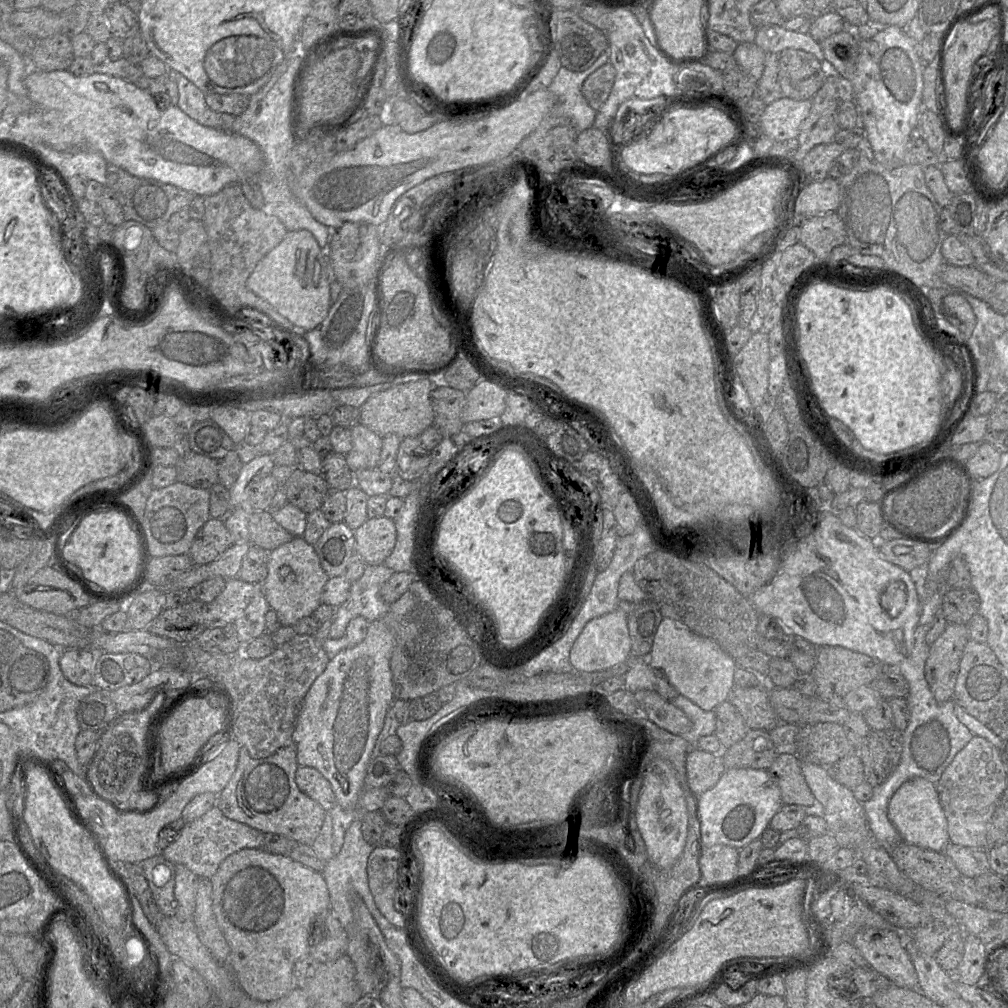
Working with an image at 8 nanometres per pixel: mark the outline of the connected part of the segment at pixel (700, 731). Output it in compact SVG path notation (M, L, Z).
M682 695L671 701L681 709L691 720L692 725L689 731L681 735L694 747L702 736L712 735L716 729L716 715L714 710L706 711Z

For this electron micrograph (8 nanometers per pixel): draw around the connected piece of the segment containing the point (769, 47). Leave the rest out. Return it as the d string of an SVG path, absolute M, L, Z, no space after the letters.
M777 24L765 25L757 29L754 43L766 53L780 53L784 49L800 49L824 61L820 43L809 33L790 31Z

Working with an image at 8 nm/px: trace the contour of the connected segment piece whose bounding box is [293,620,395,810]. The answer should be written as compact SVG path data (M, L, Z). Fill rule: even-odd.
M384 621L371 622L361 643L342 650L330 659L307 692L297 719L293 742L297 747L298 765L317 769L330 782L337 804L346 810L358 809L359 798L365 789L368 765L383 729L386 713L394 701L391 672L394 647L394 636Z

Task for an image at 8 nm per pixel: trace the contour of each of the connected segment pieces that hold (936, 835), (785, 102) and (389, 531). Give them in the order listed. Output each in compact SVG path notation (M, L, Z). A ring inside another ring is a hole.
M921 777L906 781L890 799L887 814L903 841L935 852L944 852L949 843L948 822L935 784Z
M781 97L766 105L760 118L763 134L774 141L798 137L799 128L811 109L811 99L794 100Z
M385 515L368 518L354 533L355 553L366 565L384 564L397 541L395 520Z

